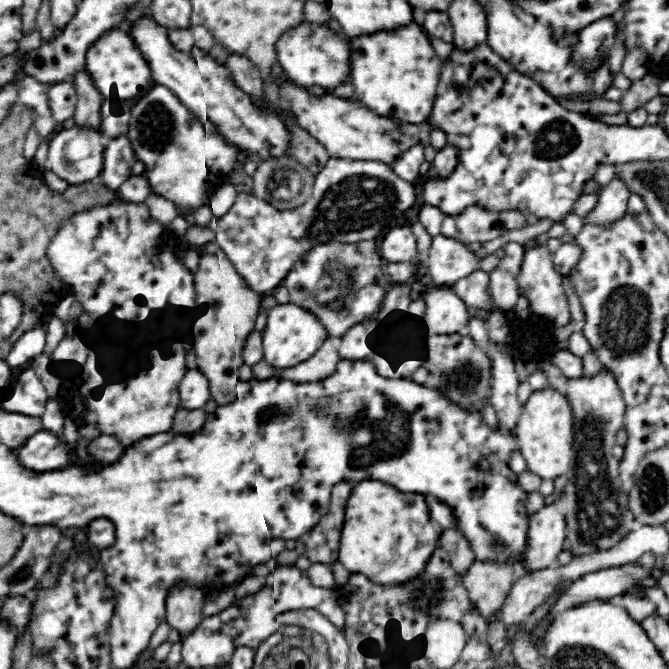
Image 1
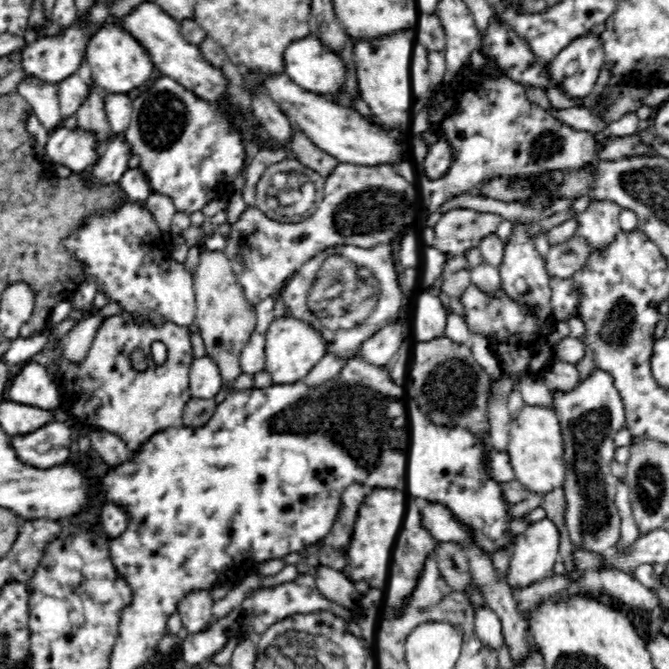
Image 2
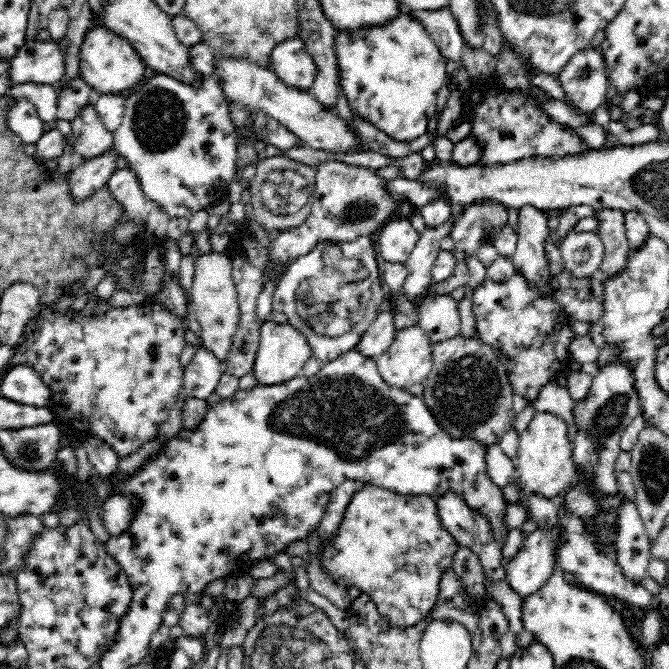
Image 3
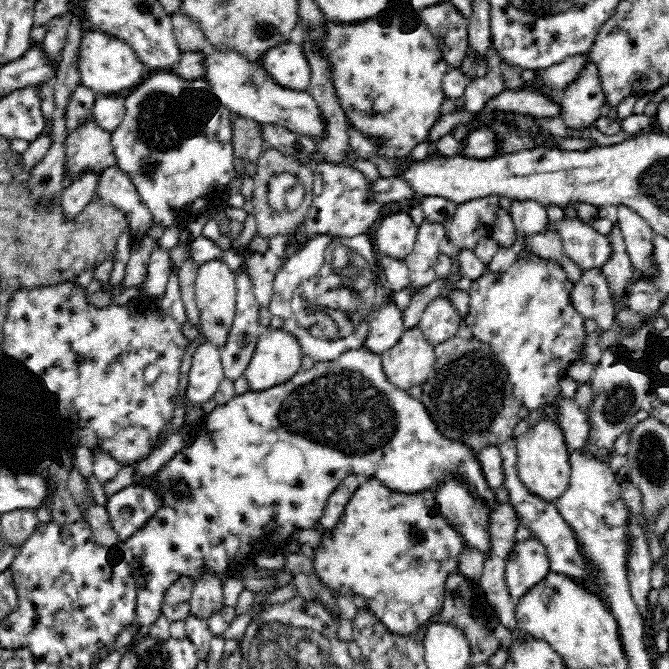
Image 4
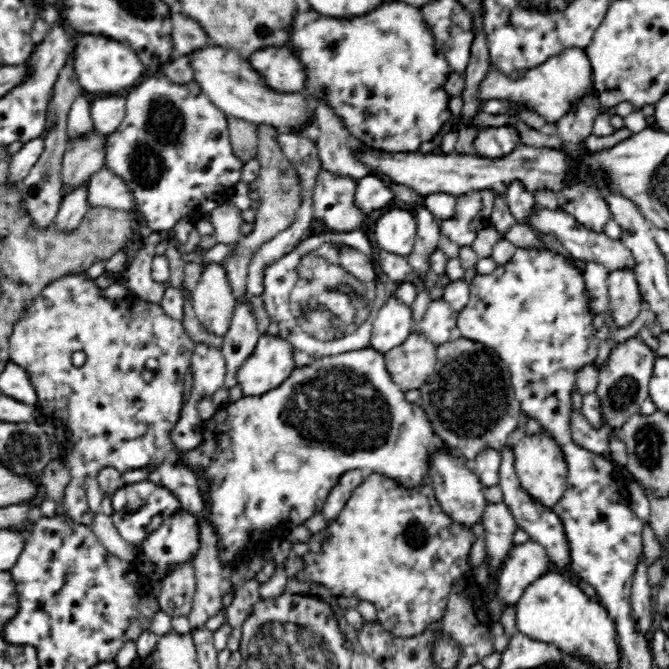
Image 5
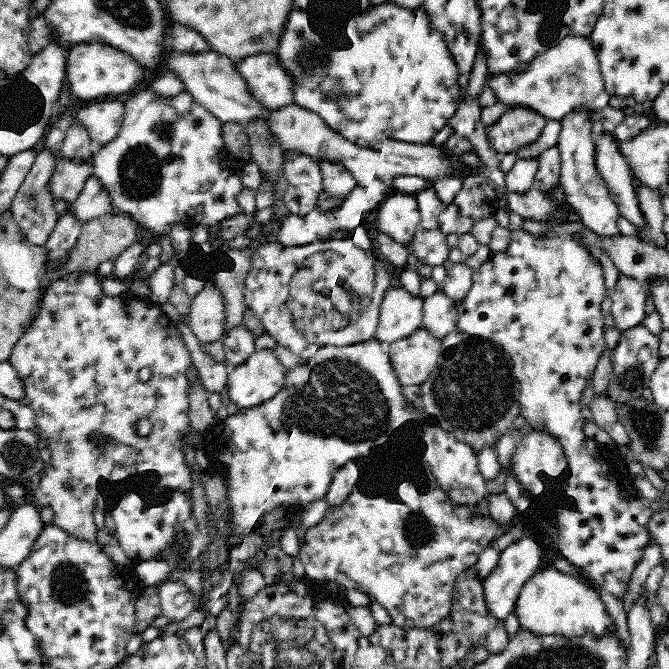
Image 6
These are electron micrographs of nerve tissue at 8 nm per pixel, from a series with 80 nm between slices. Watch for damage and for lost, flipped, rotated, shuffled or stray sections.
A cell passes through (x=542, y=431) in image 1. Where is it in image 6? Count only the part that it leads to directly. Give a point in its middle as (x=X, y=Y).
(x=540, y=463)

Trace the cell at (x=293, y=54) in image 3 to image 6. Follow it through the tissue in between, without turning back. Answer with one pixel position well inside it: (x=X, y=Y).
(x=271, y=85)

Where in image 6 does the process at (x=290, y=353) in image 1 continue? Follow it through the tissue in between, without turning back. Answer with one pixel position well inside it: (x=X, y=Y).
(x=256, y=382)

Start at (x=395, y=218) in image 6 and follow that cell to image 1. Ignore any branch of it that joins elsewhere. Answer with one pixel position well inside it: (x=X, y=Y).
(x=399, y=245)

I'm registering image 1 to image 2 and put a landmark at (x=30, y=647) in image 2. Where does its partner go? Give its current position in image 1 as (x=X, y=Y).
(x=26, y=655)

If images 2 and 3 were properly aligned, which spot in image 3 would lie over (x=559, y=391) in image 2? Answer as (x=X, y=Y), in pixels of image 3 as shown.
(x=569, y=392)

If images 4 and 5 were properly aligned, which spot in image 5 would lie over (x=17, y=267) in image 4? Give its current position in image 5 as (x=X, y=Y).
(x=17, y=267)

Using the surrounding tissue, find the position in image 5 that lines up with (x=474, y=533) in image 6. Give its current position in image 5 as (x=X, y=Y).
(x=471, y=540)

